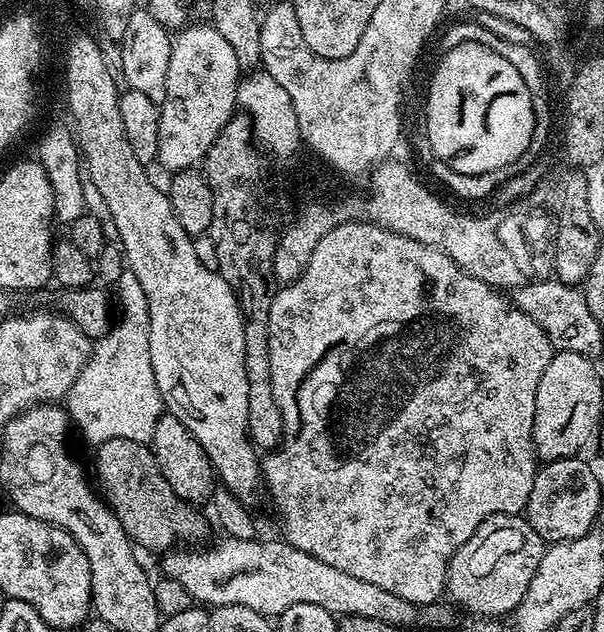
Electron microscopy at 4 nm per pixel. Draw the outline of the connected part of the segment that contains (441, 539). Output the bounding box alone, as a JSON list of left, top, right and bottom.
[260,219,554,604]

